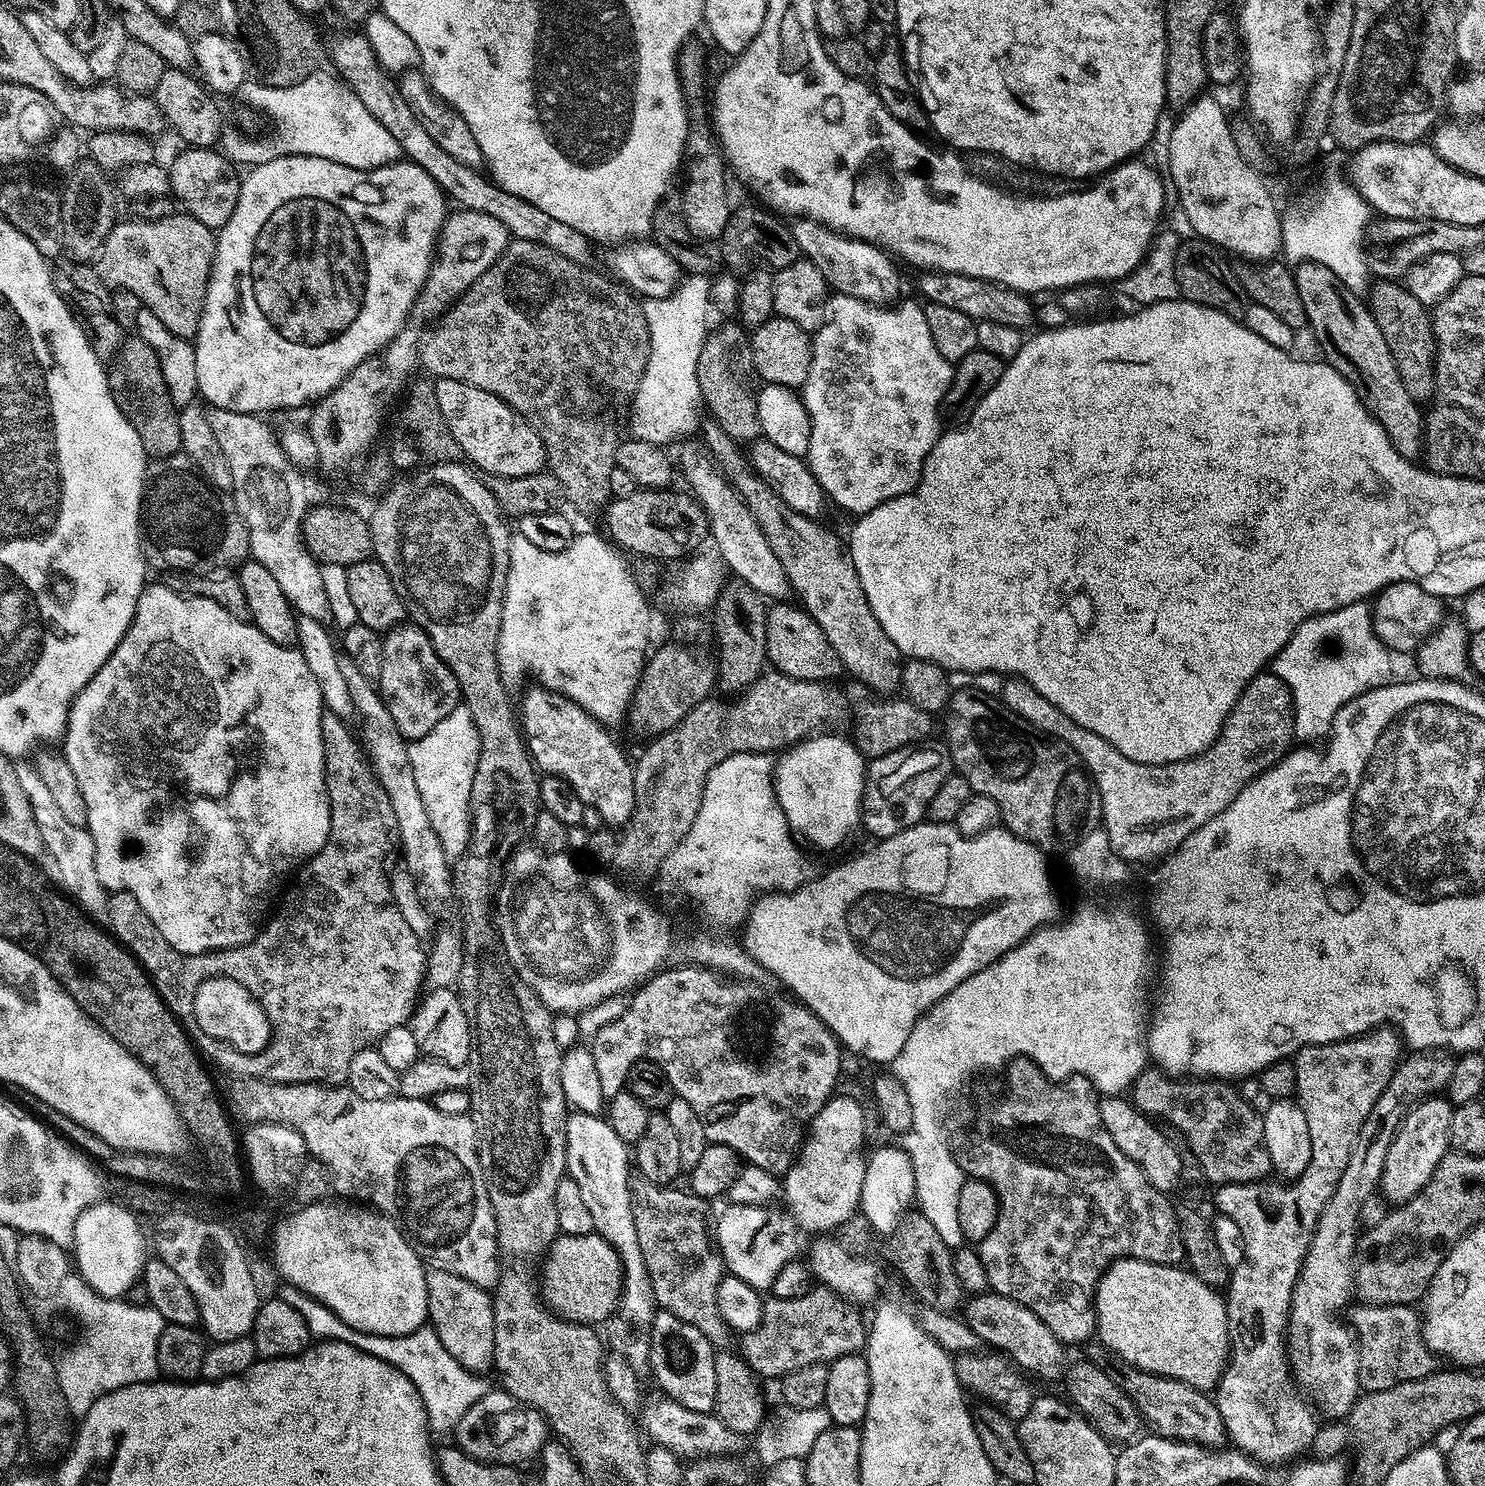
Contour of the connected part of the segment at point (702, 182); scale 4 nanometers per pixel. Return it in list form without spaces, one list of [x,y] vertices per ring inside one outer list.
[[[696,123],[691,125],[685,144],[686,168],[688,164],[686,174],[689,179],[684,188],[684,196],[681,195],[680,201],[691,232],[696,237],[717,241],[725,232],[732,205],[728,200],[728,186],[724,172],[726,162],[723,155],[720,156],[716,152],[714,144],[716,145],[716,142],[710,126]]]

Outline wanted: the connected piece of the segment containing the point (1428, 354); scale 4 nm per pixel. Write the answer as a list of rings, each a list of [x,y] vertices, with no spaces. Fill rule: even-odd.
[[[1380,282],[1371,289],[1370,307],[1372,316],[1382,330],[1382,338],[1386,338],[1386,346],[1390,346],[1390,354],[1394,358],[1394,366],[1398,366],[1398,378],[1402,378],[1402,386],[1410,398],[1417,402],[1428,402],[1436,394],[1436,342],[1432,329],[1432,317],[1429,309],[1400,282]]]

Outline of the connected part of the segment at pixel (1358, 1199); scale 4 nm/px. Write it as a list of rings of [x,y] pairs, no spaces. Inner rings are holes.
[[[1412,1050],[1401,1059],[1396,1065],[1394,1074],[1382,1090],[1378,1102],[1370,1106],[1370,1114],[1366,1114],[1366,1122],[1362,1122],[1362,1130],[1358,1130],[1358,1138],[1350,1150],[1350,1162],[1346,1162],[1346,1170],[1342,1170],[1342,1178],[1338,1178],[1338,1186],[1326,1202],[1322,1214],[1318,1218],[1316,1228],[1312,1231],[1310,1241],[1310,1264],[1312,1260],[1312,1312],[1297,1311],[1293,1315],[1296,1324],[1300,1324],[1300,1332],[1296,1332],[1296,1348],[1300,1352],[1308,1352],[1312,1348],[1312,1360],[1316,1360],[1316,1383],[1310,1388],[1311,1399],[1316,1399],[1315,1407],[1321,1417],[1332,1422],[1340,1422],[1352,1411],[1352,1405],[1356,1403],[1361,1395],[1362,1389],[1358,1378],[1358,1366],[1360,1365],[1360,1350],[1357,1337],[1353,1329],[1343,1320],[1340,1315],[1344,1312],[1344,1307],[1351,1300],[1354,1300],[1354,1289],[1356,1286],[1356,1265],[1358,1263],[1358,1233],[1360,1228],[1360,1211],[1364,1208],[1364,1203],[1372,1196],[1372,1191],[1380,1188],[1382,1170],[1386,1166],[1386,1154],[1390,1150],[1390,1142],[1394,1142],[1396,1132],[1400,1128],[1404,1116],[1413,1104],[1419,1104],[1429,1094],[1439,1093],[1447,1089],[1454,1072],[1457,1057],[1448,1050]]]

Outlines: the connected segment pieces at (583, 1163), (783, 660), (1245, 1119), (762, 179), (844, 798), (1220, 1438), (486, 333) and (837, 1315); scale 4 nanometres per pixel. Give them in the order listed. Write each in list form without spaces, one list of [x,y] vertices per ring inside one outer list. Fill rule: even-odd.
[[[569,1111],[564,1126],[566,1142],[567,1175],[578,1182],[578,1190],[584,1188],[583,1200],[592,1208],[596,1223],[595,1235],[614,1246],[622,1266],[643,1266],[642,1246],[638,1246],[638,1230],[629,1218],[632,1214],[632,1188],[628,1184],[630,1148],[611,1128],[603,1115]]]
[[[776,602],[767,609],[767,661],[775,670],[795,680],[830,682],[844,669],[834,646],[811,615],[789,602]],[[773,606],[773,607],[772,607]]]
[[[1148,1066],[1133,1082],[1130,1089],[1130,1101],[1133,1107],[1157,1121],[1169,1120],[1180,1131],[1180,1136],[1188,1143],[1188,1148],[1192,1151],[1201,1174],[1212,1186],[1260,1182],[1263,1181],[1262,1178],[1267,1172],[1273,1171],[1270,1154],[1264,1145],[1263,1115],[1258,1111],[1255,1103],[1247,1101],[1242,1096],[1239,1087],[1231,1088],[1228,1084],[1231,1083],[1220,1078],[1177,1078],[1159,1067]]]
[[[755,44],[750,46],[739,56],[735,57],[732,69],[725,76],[719,90],[716,102],[716,118],[718,124],[714,126],[715,135],[724,142],[727,157],[744,176],[749,176],[769,200],[778,208],[785,208],[788,212],[796,212],[797,217],[816,220],[833,228],[835,232],[843,232],[855,240],[864,240],[867,244],[875,244],[877,248],[889,253],[897,252],[900,256],[909,256],[924,270],[939,270],[966,274],[970,278],[990,280],[1000,284],[1003,288],[1012,288],[1015,292],[1033,294],[1032,292],[1056,292],[1076,288],[1083,284],[1099,284],[1108,280],[1120,280],[1123,276],[1131,277],[1137,268],[1144,263],[1149,254],[1153,240],[1161,227],[1160,215],[1164,212],[1164,184],[1160,176],[1148,164],[1139,164],[1139,159],[1133,158],[1123,164],[1117,164],[1109,172],[1103,173],[1095,181],[1093,188],[1084,188],[1081,192],[1064,192],[1061,196],[1015,196],[1006,189],[996,189],[987,184],[980,176],[968,172],[968,168],[951,151],[939,152],[928,144],[919,140],[917,133],[907,128],[902,122],[895,120],[882,106],[882,98],[863,79],[851,80],[843,76],[834,66],[828,56],[820,56],[824,48],[816,48],[816,44],[808,44],[804,52],[800,52],[800,44]]]
[[[820,734],[800,741],[777,759],[773,769],[773,795],[789,828],[822,850],[838,847],[861,823],[868,764],[853,741],[838,736]]]
[[[1092,1342],[1087,1345],[1087,1363],[1099,1364],[1100,1368],[1118,1386],[1118,1390],[1125,1392],[1136,1403],[1141,1417],[1146,1421],[1153,1433],[1157,1436],[1165,1436],[1168,1440],[1183,1440],[1190,1444],[1203,1444],[1205,1446],[1220,1446],[1225,1443],[1226,1433],[1222,1414],[1218,1414],[1215,1399],[1208,1400],[1203,1391],[1191,1388],[1186,1382],[1175,1380],[1169,1376],[1159,1376],[1153,1372],[1142,1370],[1136,1364],[1126,1362],[1114,1350],[1110,1350],[1104,1344]]]
[[[513,239],[509,243],[504,253],[492,263],[496,268],[494,272],[494,280],[490,274],[486,274],[486,282],[488,288],[477,282],[477,280],[468,287],[468,289],[460,295],[459,300],[462,306],[453,303],[431,325],[432,333],[418,344],[418,360],[423,370],[429,377],[445,380],[446,378],[454,378],[458,382],[466,382],[470,386],[478,386],[478,390],[486,390],[490,394],[494,394],[499,400],[504,400],[516,412],[527,420],[528,425],[533,428],[542,438],[545,448],[548,449],[547,467],[552,475],[558,478],[558,482],[564,488],[564,495],[569,501],[573,500],[580,508],[596,508],[609,499],[608,479],[610,478],[610,470],[618,467],[616,462],[616,451],[622,447],[622,436],[616,433],[616,428],[612,425],[612,420],[608,416],[603,416],[603,412],[607,408],[620,408],[631,405],[633,398],[636,396],[638,386],[642,382],[642,374],[646,370],[646,362],[650,358],[650,330],[646,326],[646,318],[644,317],[644,309],[641,301],[637,299],[631,291],[625,290],[623,287],[615,286],[609,292],[604,292],[601,296],[591,296],[584,289],[584,280],[580,277],[581,265],[577,261],[570,258],[562,258],[562,254],[558,254],[554,250],[550,250],[545,244],[538,242],[526,242],[525,240]],[[463,302],[484,302],[484,308],[496,316],[492,322],[464,322],[464,304]],[[490,338],[496,338],[500,342],[490,342]]]
[[[814,1286],[802,1298],[778,1298],[772,1296],[764,1300],[764,1317],[759,1327],[753,1332],[743,1333],[739,1351],[757,1377],[776,1376],[783,1378],[802,1366],[831,1364],[843,1356],[863,1353],[866,1348],[866,1320],[860,1317],[861,1309],[851,1300],[823,1286]]]

